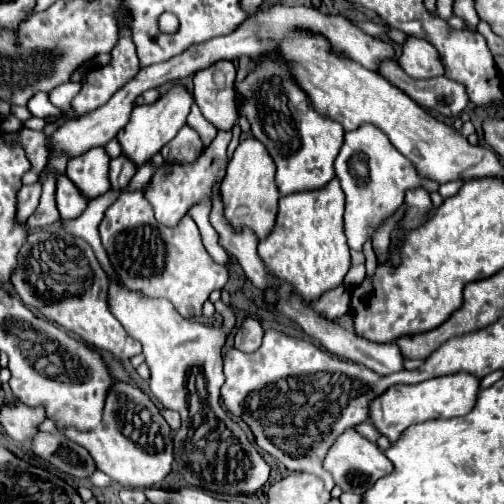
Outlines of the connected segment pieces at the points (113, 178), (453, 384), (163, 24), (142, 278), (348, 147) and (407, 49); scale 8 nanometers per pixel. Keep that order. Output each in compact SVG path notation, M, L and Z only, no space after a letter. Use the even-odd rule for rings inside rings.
M118 156L110 162L110 190L122 190L128 186L136 168L126 160L126 156Z
M458 374L458 376L430 378L426 382L412 384L412 386L394 384L382 396L370 400L368 418L382 436L386 436L388 440L396 440L402 434L402 430L412 424L422 424L436 418L454 418L470 412L470 406L474 406L478 394L478 382L480 380L470 374Z
M163 13L158 19L158 25L164 33L175 33L178 30L178 18L171 13Z
M144 190L122 192L106 210L98 232L122 284L148 298L170 300L184 318L200 318L202 304L210 292L220 290L228 282L228 270L210 258L194 220L186 214L174 228L158 224L144 198Z
M362 124L352 132L346 132L346 142L336 158L336 176L346 194L346 212L344 212L344 234L352 250L362 250L362 244L372 236L380 222L396 212L404 202L406 188L423 187L429 192L437 192L439 184L422 178L414 172L410 160L406 160L388 140L384 132L374 128L374 124ZM360 162L366 166L366 172L360 172Z
M412 36L404 42L404 50L402 50L402 56L398 58L398 64L410 78L416 78L416 80L444 74L438 52L432 48L432 44Z

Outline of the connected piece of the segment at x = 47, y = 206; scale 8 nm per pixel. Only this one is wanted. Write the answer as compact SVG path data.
M48 176L42 184L42 198L40 198L40 204L36 208L36 212L26 220L26 226L30 230L34 228L44 228L44 226L50 226L54 224L56 220L60 220L60 214L56 210L56 204L54 204L54 184L56 184L56 178L54 176Z

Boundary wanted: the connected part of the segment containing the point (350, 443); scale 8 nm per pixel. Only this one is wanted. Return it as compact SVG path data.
M348 428L344 434L340 434L334 444L330 446L330 450L326 452L324 460L322 460L324 470L328 470L332 474L332 480L336 486L342 488L342 492L352 492L352 494L362 494L366 492L366 488L370 488L370 484L374 484L374 480L378 480L378 476L384 476L386 472L390 472L390 460L386 460L386 456L382 456L382 450L366 440L364 436L360 436L358 432L354 432L352 428Z

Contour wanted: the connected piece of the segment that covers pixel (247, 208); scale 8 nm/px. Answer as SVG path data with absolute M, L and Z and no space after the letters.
M256 138L242 140L240 146L236 148L232 160L228 162L226 176L220 186L224 216L236 232L240 232L242 228L250 228L258 236L258 240L262 240L274 228L276 212L278 212L278 198L280 198L280 192L274 184L274 174L276 174L276 168L268 156L264 144L258 142Z

